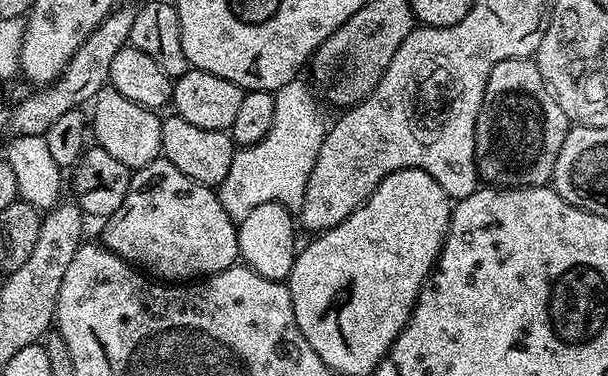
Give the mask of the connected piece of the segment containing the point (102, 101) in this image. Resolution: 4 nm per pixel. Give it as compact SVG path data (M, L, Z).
M109 86L98 91L98 95L92 101L92 136L96 139L97 147L108 150L112 158L124 162L124 166L131 170L137 170L148 166L154 160L162 156L162 143L160 142L160 130L163 117L153 108L145 108L132 98L124 98Z

